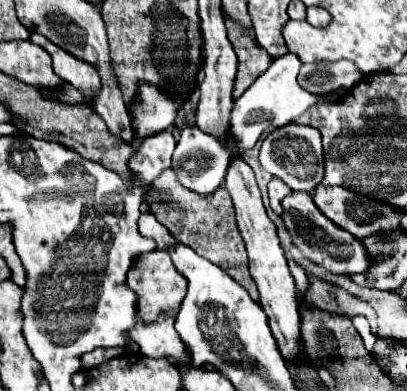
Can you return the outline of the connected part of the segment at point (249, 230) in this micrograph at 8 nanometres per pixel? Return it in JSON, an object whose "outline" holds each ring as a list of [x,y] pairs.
{"outline":[[[238,158],[230,164],[224,186],[230,192],[234,208],[236,208],[236,222],[238,222],[240,234],[246,242],[246,250],[248,250],[248,258],[250,258],[250,274],[258,286],[260,304],[268,316],[270,330],[278,342],[282,356],[286,360],[292,360],[296,354],[300,354],[300,348],[298,348],[298,338],[300,338],[298,300],[300,300],[300,292],[296,288],[296,282],[294,282],[290,270],[288,270],[288,264],[286,264],[284,252],[280,248],[278,234],[276,234],[276,226],[266,216],[266,210],[264,210],[262,198],[260,198],[260,190],[258,190],[256,180],[254,180],[254,172],[242,158]]]}

